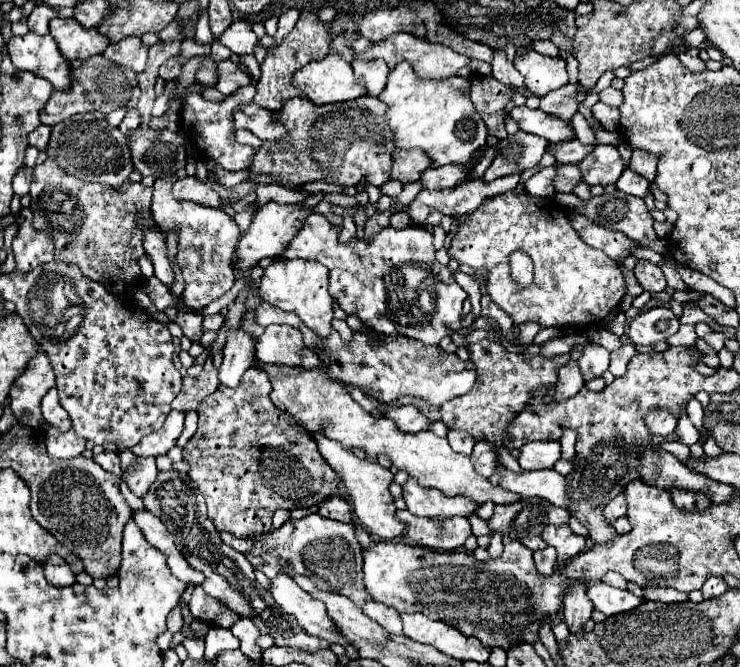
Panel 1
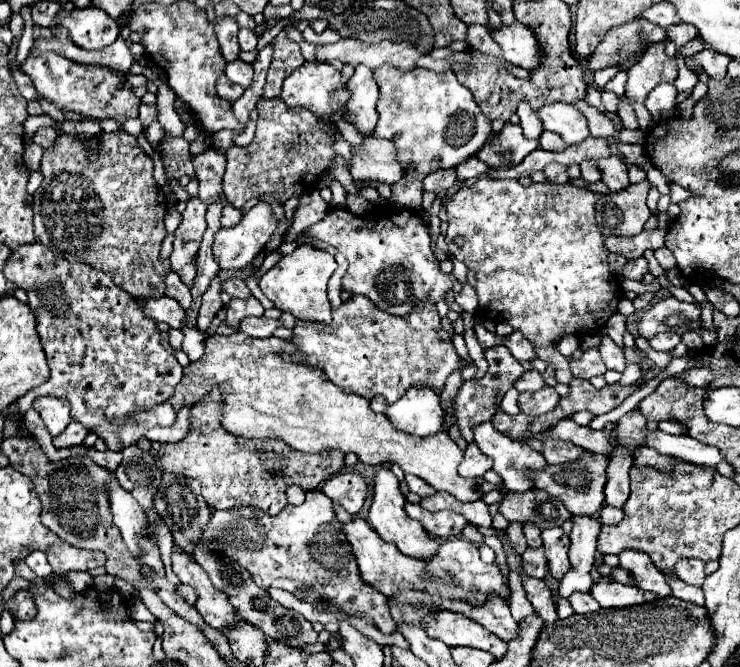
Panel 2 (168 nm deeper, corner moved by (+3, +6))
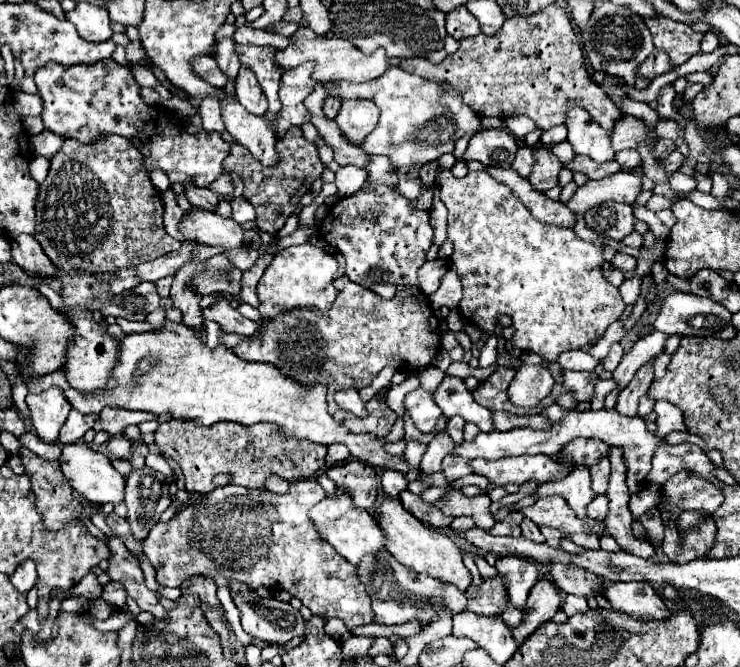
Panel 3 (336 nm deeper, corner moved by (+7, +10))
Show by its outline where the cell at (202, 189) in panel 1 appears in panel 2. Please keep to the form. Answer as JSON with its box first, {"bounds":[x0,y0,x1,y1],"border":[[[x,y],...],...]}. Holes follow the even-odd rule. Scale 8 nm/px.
{"bounds":[170,198,208,286],"border":[[[190,198],[186,210],[182,212],[184,220],[174,232],[176,240],[174,240],[174,252],[170,254],[170,262],[172,270],[182,278],[186,286],[192,286],[196,278],[194,256],[206,230],[206,208],[208,204],[204,204],[200,198]]]}

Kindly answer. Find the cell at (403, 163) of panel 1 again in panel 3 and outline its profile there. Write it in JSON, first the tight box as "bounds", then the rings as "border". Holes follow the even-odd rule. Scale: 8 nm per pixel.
{"bounds":[306,86,370,166],"border":[[[324,86],[316,88],[316,92],[312,96],[308,96],[306,104],[308,104],[308,110],[312,112],[312,124],[318,128],[318,132],[324,136],[326,144],[334,150],[334,160],[340,164],[340,166],[366,166],[368,160],[370,160],[370,154],[364,150],[364,146],[360,144],[352,144],[338,128],[338,124],[334,120],[328,120],[322,112],[322,104],[324,104],[324,98],[326,98],[326,90]]]}

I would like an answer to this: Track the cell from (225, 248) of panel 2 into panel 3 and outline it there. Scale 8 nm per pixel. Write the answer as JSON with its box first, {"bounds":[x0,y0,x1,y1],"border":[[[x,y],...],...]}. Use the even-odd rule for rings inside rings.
{"bounds":[180,210,244,250],"border":[[[196,210],[182,218],[180,232],[186,240],[200,240],[200,244],[222,246],[224,250],[238,250],[244,246],[244,228],[214,212]]]}

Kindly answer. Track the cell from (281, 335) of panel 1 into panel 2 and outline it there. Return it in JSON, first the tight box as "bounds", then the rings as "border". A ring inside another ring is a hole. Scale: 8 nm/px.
{"bounds":[240,316,282,338],"border":[[[250,316],[250,318],[244,318],[244,320],[240,322],[240,332],[248,334],[248,336],[252,336],[252,338],[268,338],[268,336],[272,336],[274,330],[280,328],[280,326],[282,326],[280,320],[268,320],[268,318],[264,318],[264,316],[262,316],[262,318]]]}

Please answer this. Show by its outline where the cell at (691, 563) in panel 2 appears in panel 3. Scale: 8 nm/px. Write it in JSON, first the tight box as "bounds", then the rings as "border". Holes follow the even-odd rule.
{"bounds":[660,472,720,562],"border":[[[680,472],[680,476],[674,476],[672,480],[668,480],[668,484],[664,484],[660,512],[666,538],[662,542],[662,550],[672,562],[676,560],[676,552],[680,552],[680,534],[676,530],[676,518],[680,516],[680,512],[686,508],[710,508],[716,512],[720,504],[720,490],[714,484],[700,480],[698,476],[688,476]]]}

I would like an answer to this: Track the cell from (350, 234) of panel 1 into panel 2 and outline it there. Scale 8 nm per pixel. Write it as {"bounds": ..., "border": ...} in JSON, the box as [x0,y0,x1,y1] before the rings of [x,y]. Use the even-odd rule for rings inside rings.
{"bounds":[331,181,346,208],"border":[[[336,181],[331,186],[332,202],[331,205],[335,208],[346,208],[346,191],[342,185]]]}

